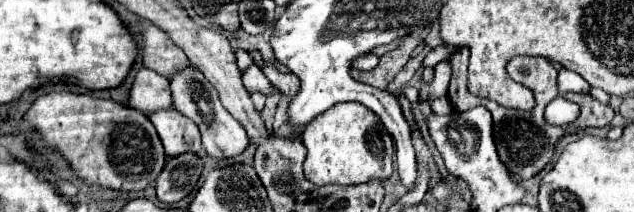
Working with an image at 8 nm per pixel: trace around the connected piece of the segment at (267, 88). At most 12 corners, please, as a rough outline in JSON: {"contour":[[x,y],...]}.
{"contour":[[257,65],[243,73],[249,93],[271,97],[277,91]]}

